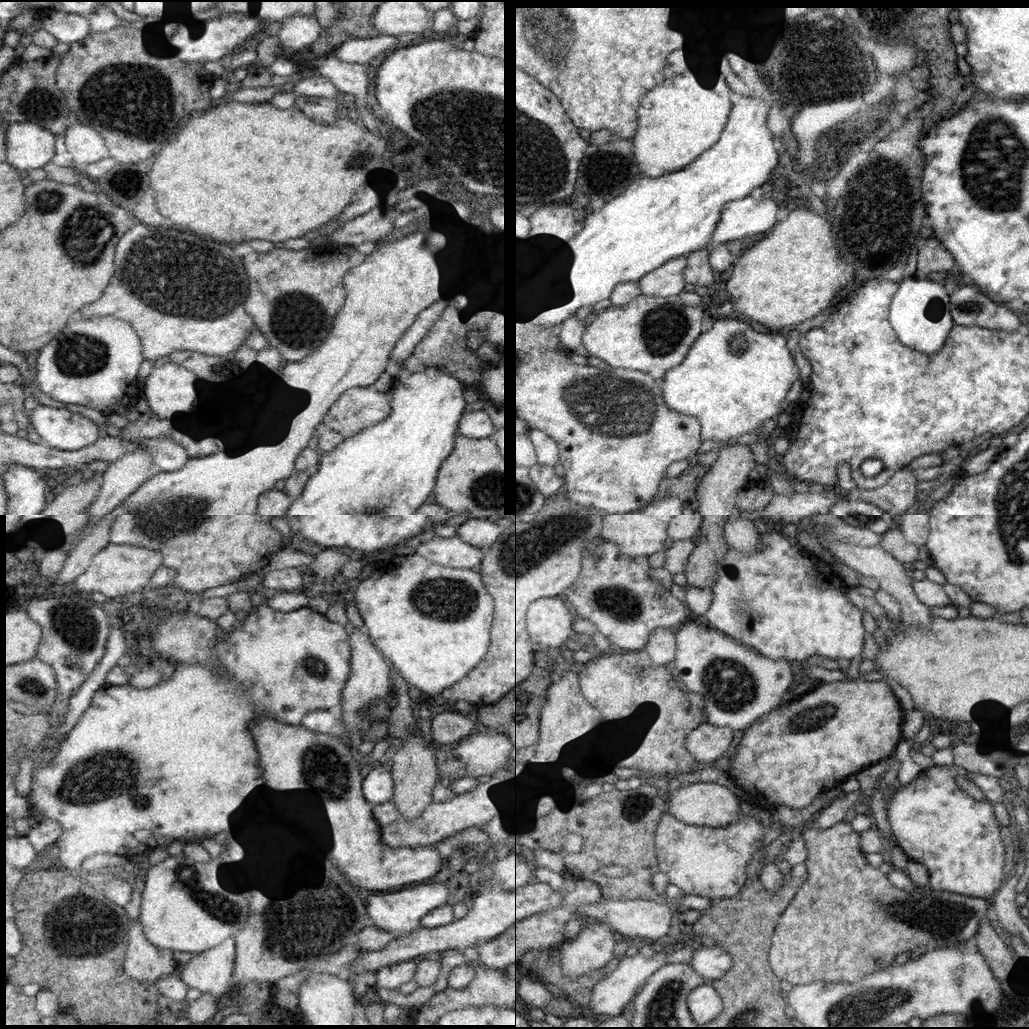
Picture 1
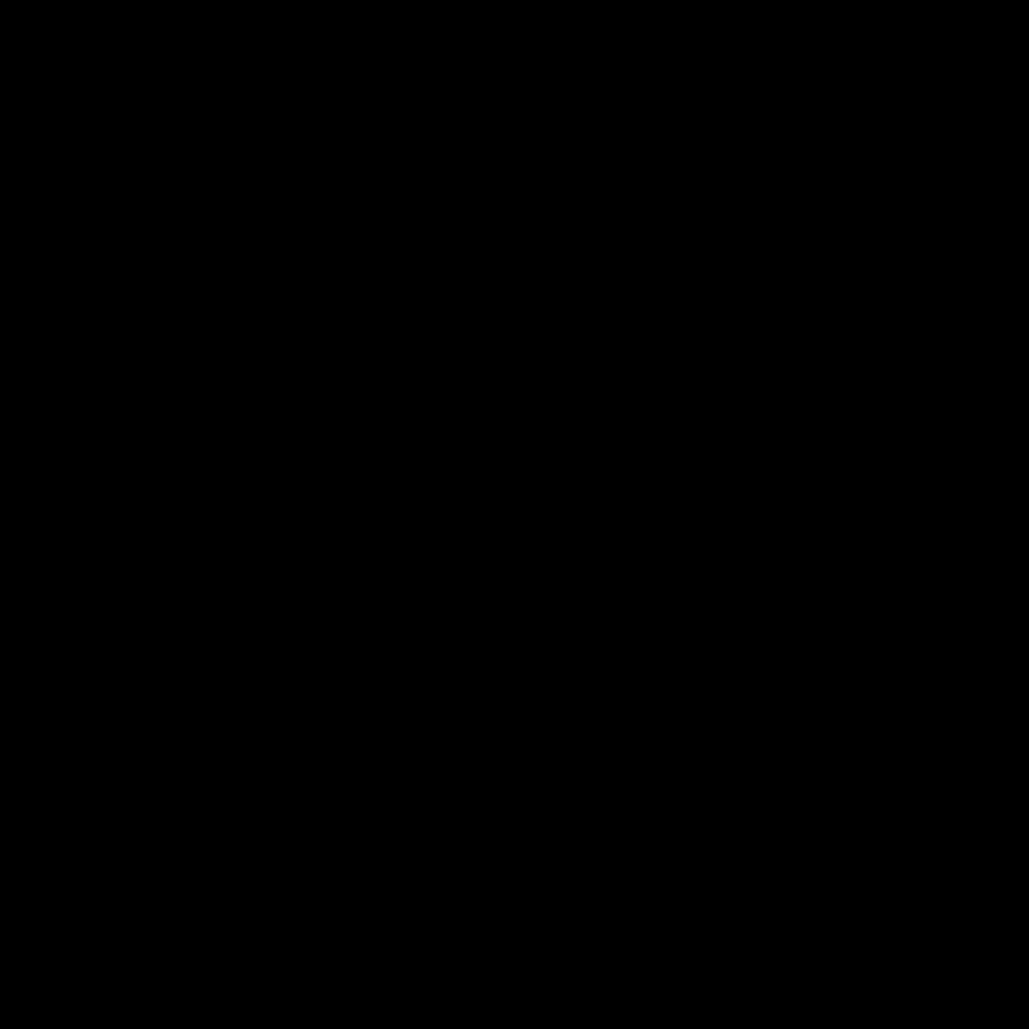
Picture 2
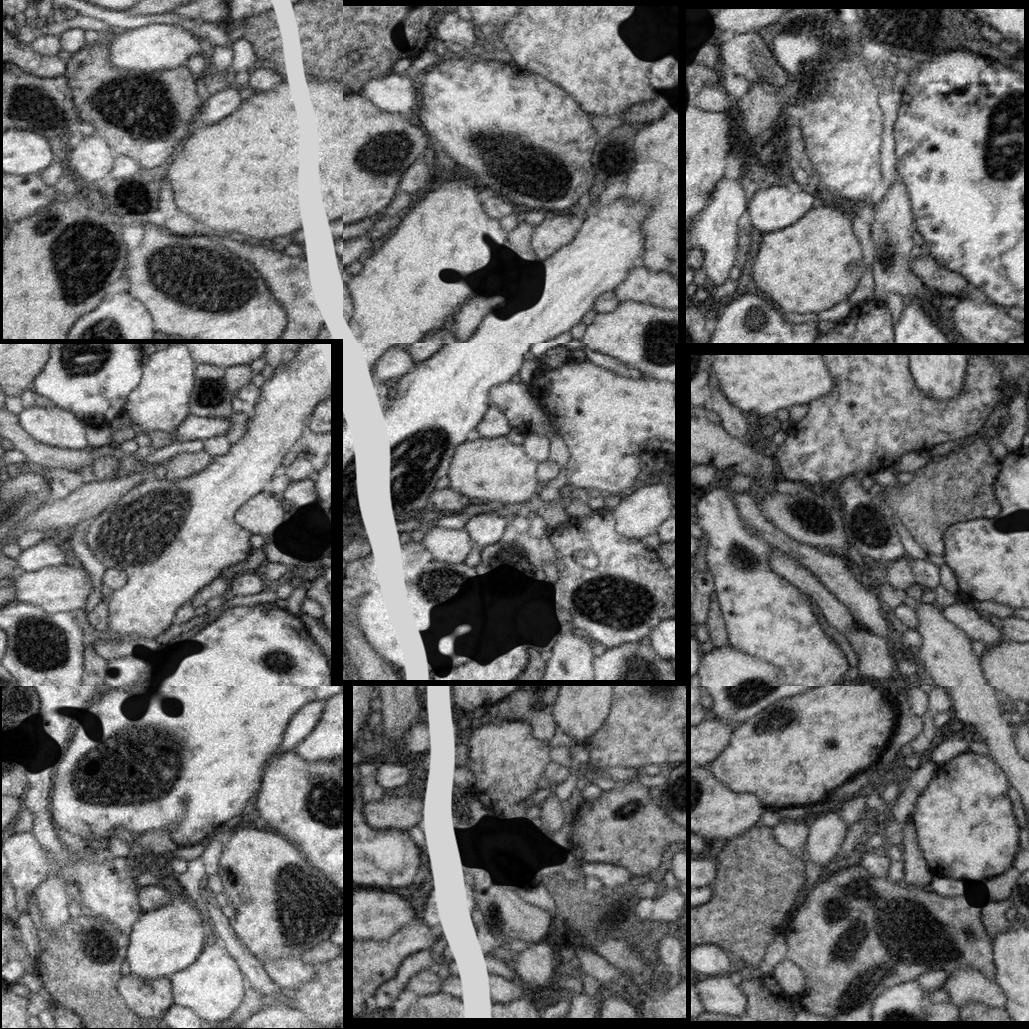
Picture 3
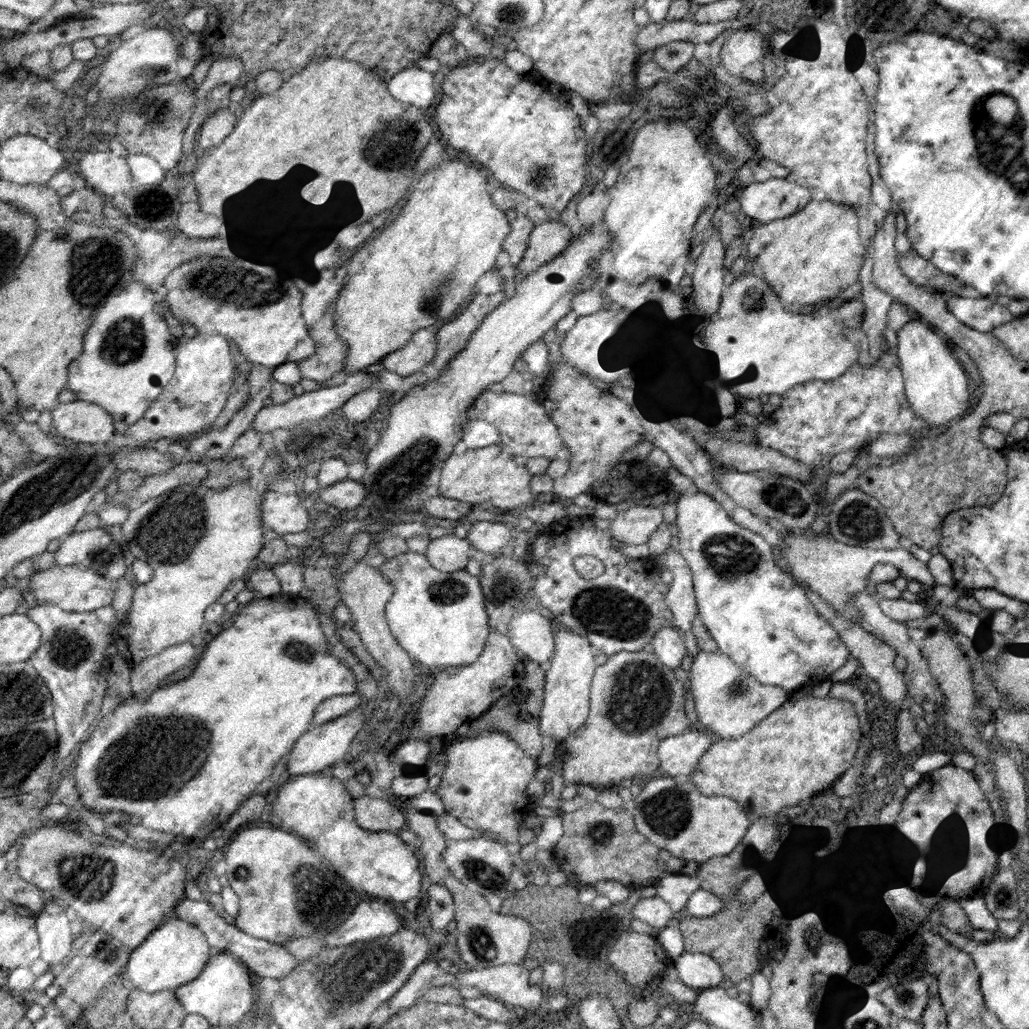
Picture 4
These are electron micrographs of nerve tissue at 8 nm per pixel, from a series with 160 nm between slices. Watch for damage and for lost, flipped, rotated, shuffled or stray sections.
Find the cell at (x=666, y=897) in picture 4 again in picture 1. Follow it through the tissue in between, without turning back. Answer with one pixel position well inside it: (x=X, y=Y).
(x=709, y=863)

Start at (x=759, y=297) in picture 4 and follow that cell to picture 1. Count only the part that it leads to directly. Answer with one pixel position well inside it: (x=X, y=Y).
(x=733, y=379)

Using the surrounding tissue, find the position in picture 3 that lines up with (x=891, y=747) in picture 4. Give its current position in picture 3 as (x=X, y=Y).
(x=909, y=736)

